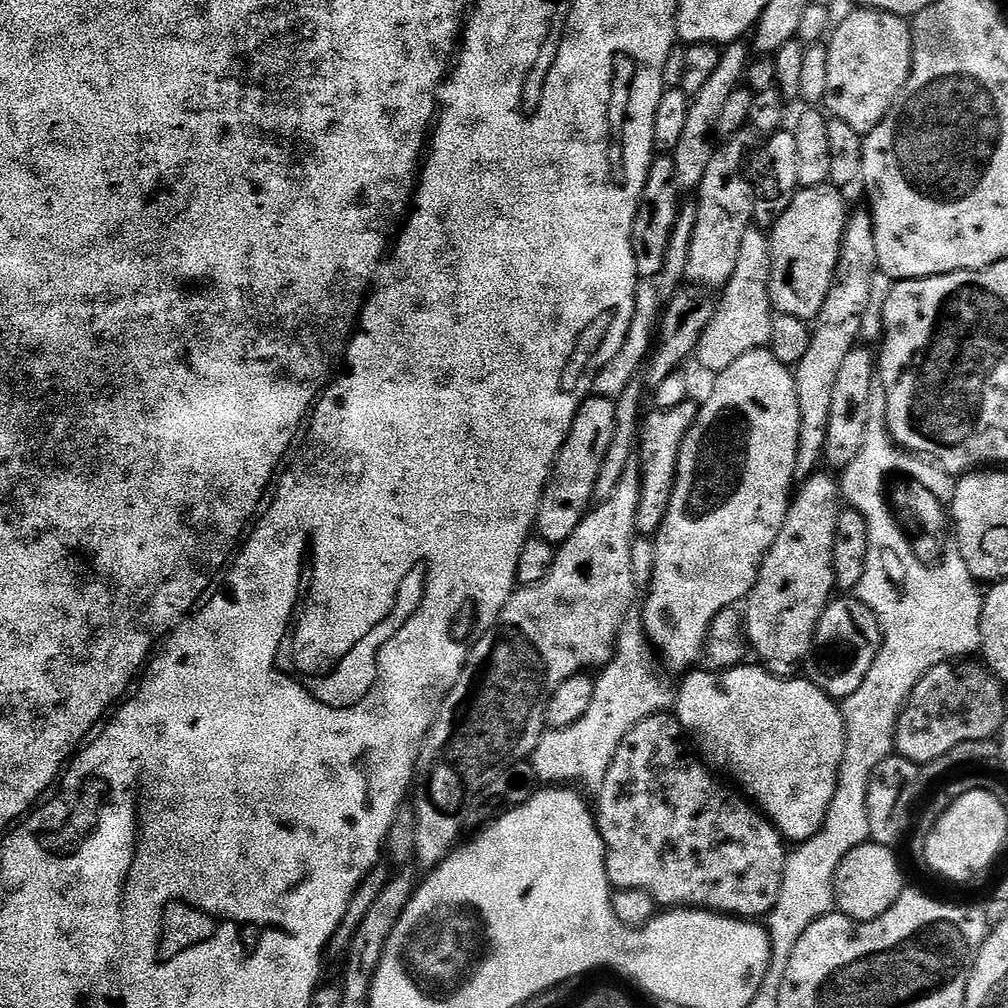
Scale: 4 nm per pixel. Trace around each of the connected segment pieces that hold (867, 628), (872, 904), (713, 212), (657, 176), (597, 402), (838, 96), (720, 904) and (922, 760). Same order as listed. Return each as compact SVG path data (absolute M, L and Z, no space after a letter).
M848 594L839 598L829 603L818 622L816 637L812 639L812 651L806 661L806 676L827 696L843 702L862 686L862 682L866 682L866 674L870 674L870 666L874 666L874 658L880 653L882 637L876 616L859 598Z
M867 843L850 850L846 858L842 858L842 866L838 866L838 874L834 874L835 911L852 920L870 922L874 918L882 918L894 902L906 891L904 872L900 869L900 860L892 848L881 844Z
M751 131L740 132L732 140L725 140L717 147L714 162L706 169L706 175L698 189L694 203L698 210L698 223L694 226L694 238L690 240L690 262L686 262L686 280L700 290L722 290L738 266L738 249L742 247L742 234L753 227L753 185L744 177L744 155L752 144Z
M657 155L648 171L646 186L632 231L634 262L641 280L655 281L659 277L662 266L666 262L666 246L670 246L670 234L674 234L674 222L678 222L681 207L682 193L676 187L674 162L671 155Z
M589 395L588 399L582 402L570 426L570 434L558 454L556 465L552 468L552 477L542 494L535 531L546 542L554 546L564 544L566 538L570 538L570 534L578 530L578 522L582 522L582 518L593 507L595 482L602 470L606 450L610 450L610 442L614 442L615 425L615 400Z
M857 7L855 11L850 13L840 25L837 23L830 32L830 39L826 44L828 50L826 70L830 73L830 78L826 81L823 107L831 119L846 122L851 129L867 134L884 121L910 78L912 25L905 17L895 16L889 12L878 12L875 8Z
M661 714L646 718L642 722L638 722L638 726L634 726L634 730L630 730L630 734L626 734L626 738L622 738L622 746L618 746L618 754L614 754L614 758L610 762L610 770L606 770L606 778L598 789L597 796L600 797L597 798L596 804L594 800L596 825L602 834L602 842L606 850L606 874L608 883L612 885L613 889L644 890L646 894L650 894L650 898L656 900L657 905L668 910L702 908L706 912L721 912L724 916L737 918L764 918L774 910L780 897L784 881L784 867L788 861L786 841L777 828L771 824L768 817L753 807L735 787L727 788L723 784L723 782L725 783L723 779L720 781L715 778L720 779L713 775L703 759L694 754L693 749L686 743L686 733L675 715Z
M949 662L934 666L934 670L914 686L896 723L895 751L899 755L923 766L942 758L962 742L993 739L1005 727L1005 685L987 667L972 663L976 662L964 662L959 666Z

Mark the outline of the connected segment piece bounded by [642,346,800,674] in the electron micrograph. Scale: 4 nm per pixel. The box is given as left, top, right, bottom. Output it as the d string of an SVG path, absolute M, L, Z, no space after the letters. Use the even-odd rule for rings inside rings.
M765 346L755 348L750 354L742 354L742 358L738 358L738 362L726 366L726 370L719 372L713 380L716 381L712 384L712 393L709 394L705 404L699 405L694 426L682 442L678 470L676 471L676 485L670 498L670 510L666 512L666 518L654 537L656 549L654 550L652 583L647 585L648 597L644 600L644 612L642 611L644 632L648 635L648 641L655 648L663 667L669 673L680 672L679 674L684 674L695 669L699 665L696 663L702 660L705 655L714 618L718 618L718 614L722 610L739 605L739 600L740 603L747 601L748 595L752 593L752 587L756 584L762 562L766 558L770 546L774 546L774 538L778 538L778 534L786 522L788 506L794 495L800 415L798 414L798 390L793 369L787 364L778 362L778 358L774 358L771 348Z

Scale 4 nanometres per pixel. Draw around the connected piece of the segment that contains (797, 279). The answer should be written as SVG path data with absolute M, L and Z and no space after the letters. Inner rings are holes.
M831 183L819 184L817 188L800 188L794 202L790 202L790 210L786 210L786 214L772 225L770 298L773 309L779 315L812 322L818 310L822 310L836 277L842 238L850 215L844 196L845 193L832 187Z

